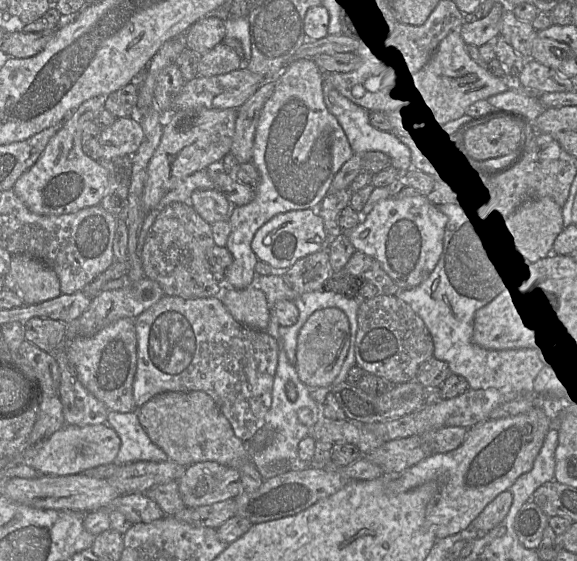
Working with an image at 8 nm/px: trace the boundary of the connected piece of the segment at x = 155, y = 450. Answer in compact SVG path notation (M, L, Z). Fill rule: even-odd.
M136 410L129 413L108 411L106 422L120 438L120 449L115 458L119 465L136 461L163 462L167 454L155 445L140 425Z

